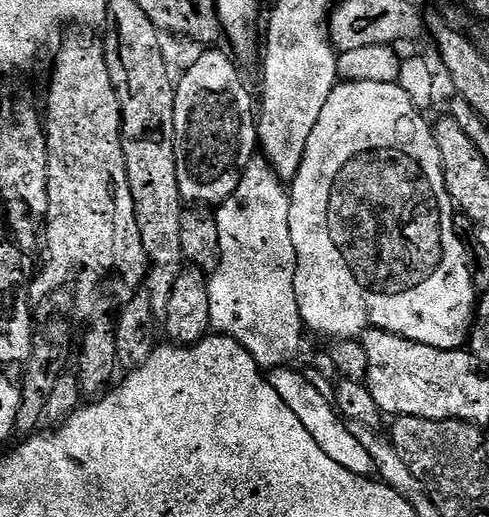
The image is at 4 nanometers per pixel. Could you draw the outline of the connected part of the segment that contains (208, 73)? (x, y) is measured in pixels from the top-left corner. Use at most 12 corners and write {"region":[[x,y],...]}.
{"region":[[220,47],[175,82],[185,202],[216,207],[257,156],[258,113]]}

